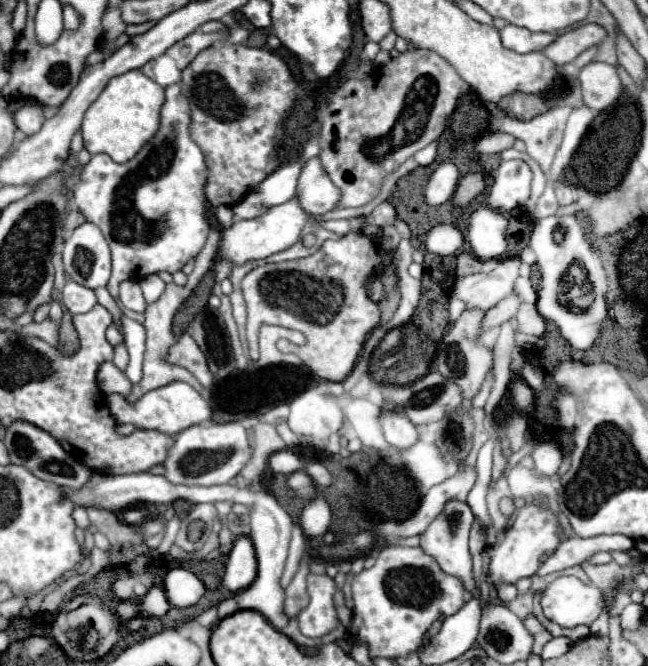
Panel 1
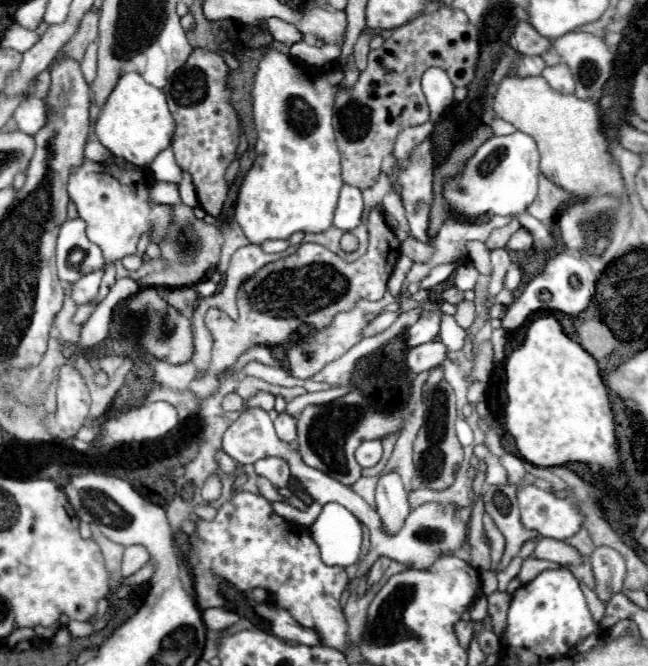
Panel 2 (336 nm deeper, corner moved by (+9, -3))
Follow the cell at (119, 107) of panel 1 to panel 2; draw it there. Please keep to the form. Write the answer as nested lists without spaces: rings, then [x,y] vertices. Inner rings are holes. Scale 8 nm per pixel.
[[[126,72],[120,76],[94,128],[94,136],[114,156],[122,156],[124,160],[128,160],[138,168],[148,168],[156,158],[156,154],[170,146],[172,132],[174,132],[174,118],[168,110],[164,92],[148,84],[138,72]]]

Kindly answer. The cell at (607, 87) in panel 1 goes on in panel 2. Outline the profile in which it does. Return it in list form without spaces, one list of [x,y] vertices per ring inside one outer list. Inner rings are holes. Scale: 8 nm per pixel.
[[[556,64],[556,66],[546,66],[542,70],[542,76],[548,80],[548,84],[562,92],[562,94],[574,94],[574,80],[570,74],[570,68],[566,64]]]

